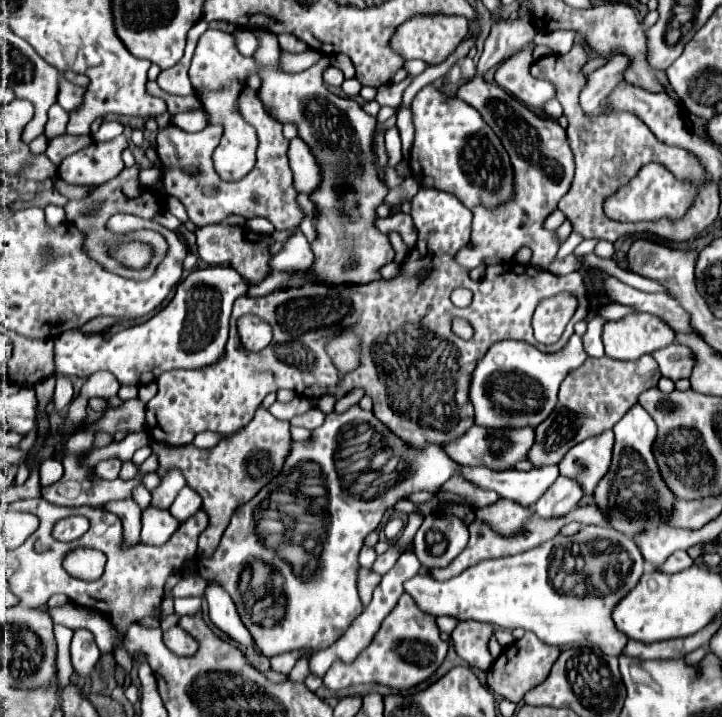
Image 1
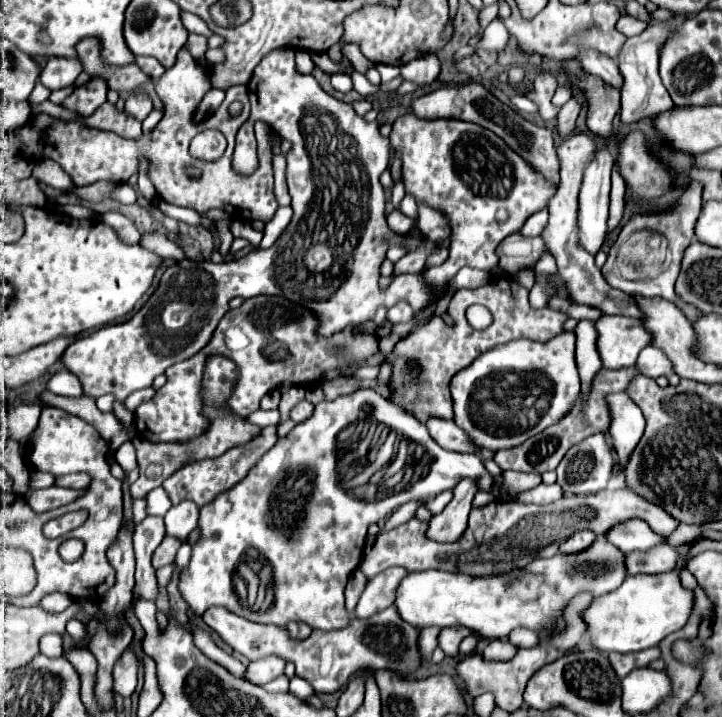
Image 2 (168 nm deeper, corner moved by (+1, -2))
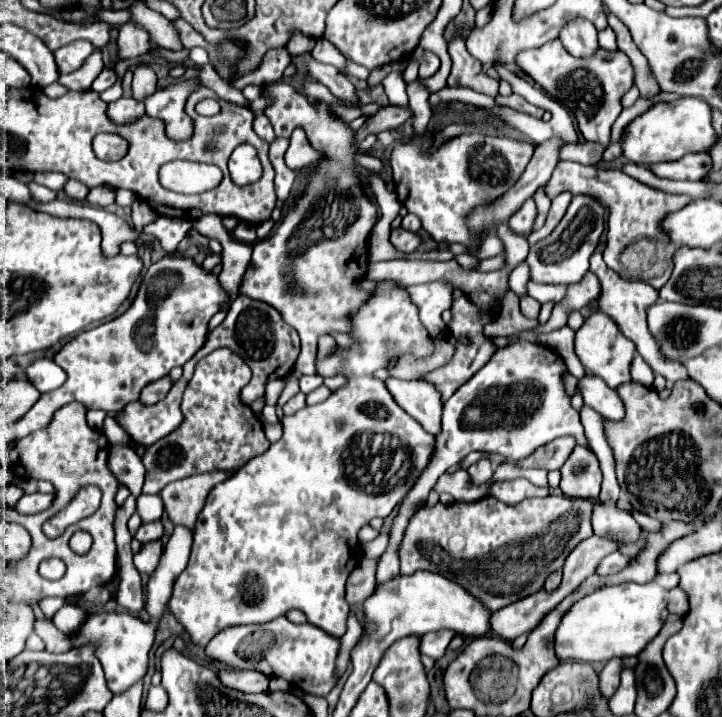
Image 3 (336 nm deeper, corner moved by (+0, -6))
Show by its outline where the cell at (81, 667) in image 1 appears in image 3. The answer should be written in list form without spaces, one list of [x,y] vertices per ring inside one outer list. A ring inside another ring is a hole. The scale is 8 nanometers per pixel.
[[[65,604],[55,616],[53,616],[53,624],[67,636],[73,636],[79,632],[83,620],[87,618],[87,612],[79,606],[73,604]]]

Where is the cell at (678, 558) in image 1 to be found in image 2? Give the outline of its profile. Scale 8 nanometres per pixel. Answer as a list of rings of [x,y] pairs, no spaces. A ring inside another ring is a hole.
[[[672,546],[626,554],[628,574],[660,574],[678,568],[678,550]]]

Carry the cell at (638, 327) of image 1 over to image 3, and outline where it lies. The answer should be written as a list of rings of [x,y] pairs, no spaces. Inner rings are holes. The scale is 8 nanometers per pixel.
[[[593,312],[575,334],[577,358],[581,360],[581,364],[585,366],[587,372],[601,376],[609,388],[617,388],[625,382],[631,382],[629,366],[633,360],[633,352],[635,352],[635,344],[631,340],[627,340],[625,336],[621,336],[621,330],[617,328],[617,324],[603,312]]]

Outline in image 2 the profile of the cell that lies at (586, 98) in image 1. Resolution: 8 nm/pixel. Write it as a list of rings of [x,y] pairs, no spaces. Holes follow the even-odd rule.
[[[574,94],[574,96],[562,106],[562,110],[560,110],[560,114],[558,114],[558,130],[560,130],[560,134],[562,134],[564,138],[574,130],[576,118],[578,118],[578,114],[582,112],[584,106],[586,106],[586,104],[584,104],[584,98],[582,98],[580,94]]]

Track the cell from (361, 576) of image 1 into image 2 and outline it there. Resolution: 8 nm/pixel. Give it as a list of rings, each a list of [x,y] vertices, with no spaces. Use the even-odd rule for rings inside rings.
[[[356,568],[354,574],[348,580],[348,586],[346,586],[346,610],[350,614],[354,614],[354,608],[356,608],[358,600],[360,600],[360,596],[362,596],[366,584],[368,584],[368,578]]]

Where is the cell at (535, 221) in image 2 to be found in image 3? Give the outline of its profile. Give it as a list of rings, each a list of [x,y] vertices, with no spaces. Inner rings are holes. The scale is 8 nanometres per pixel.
[[[529,198],[529,200],[525,200],[525,204],[509,218],[509,226],[511,226],[511,230],[515,232],[519,232],[519,234],[531,234],[529,230],[531,230],[531,224],[533,224],[533,220],[535,220],[535,214],[537,214],[537,210],[535,210],[535,200],[533,198]]]

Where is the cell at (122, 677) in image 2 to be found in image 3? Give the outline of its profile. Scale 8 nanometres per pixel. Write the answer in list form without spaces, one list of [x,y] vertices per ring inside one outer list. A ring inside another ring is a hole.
[[[99,612],[87,616],[81,630],[75,636],[71,636],[71,644],[73,648],[85,644],[95,646],[95,652],[101,658],[101,666],[105,670],[107,686],[113,694],[119,694],[145,676],[147,654],[153,646],[155,632],[157,632],[157,620],[145,622],[139,616],[133,616],[129,612]]]

